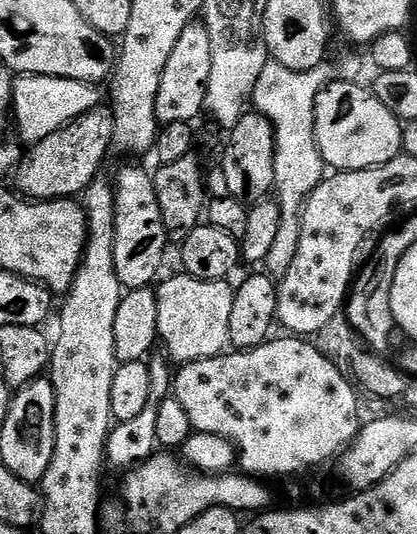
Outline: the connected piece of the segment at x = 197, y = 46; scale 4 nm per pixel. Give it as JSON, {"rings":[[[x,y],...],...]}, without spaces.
{"rings":[[[201,20],[193,21],[187,25],[185,32],[181,32],[169,61],[165,63],[165,72],[161,72],[161,88],[157,92],[155,119],[163,126],[182,122],[194,123],[195,117],[199,113],[204,113],[209,72],[212,69],[213,48],[209,44],[207,25]]]}

